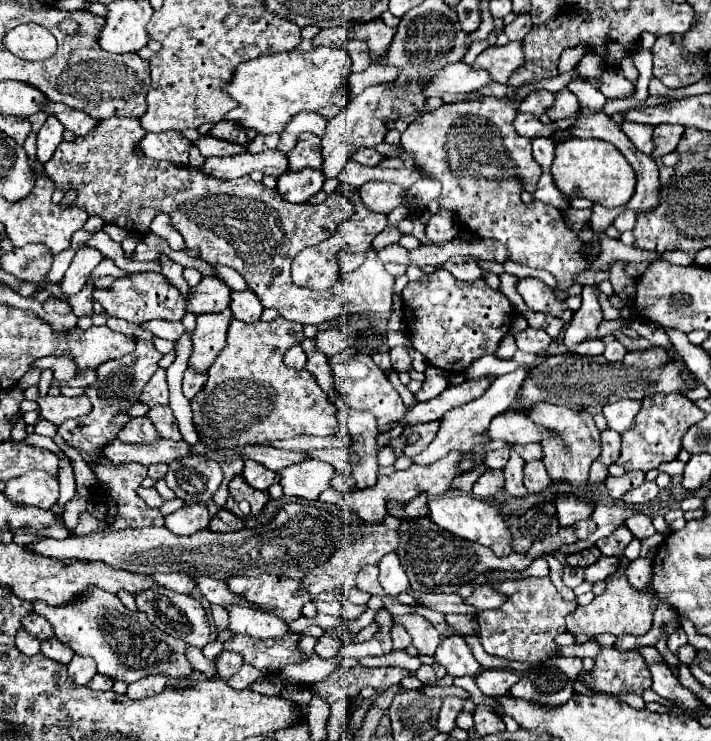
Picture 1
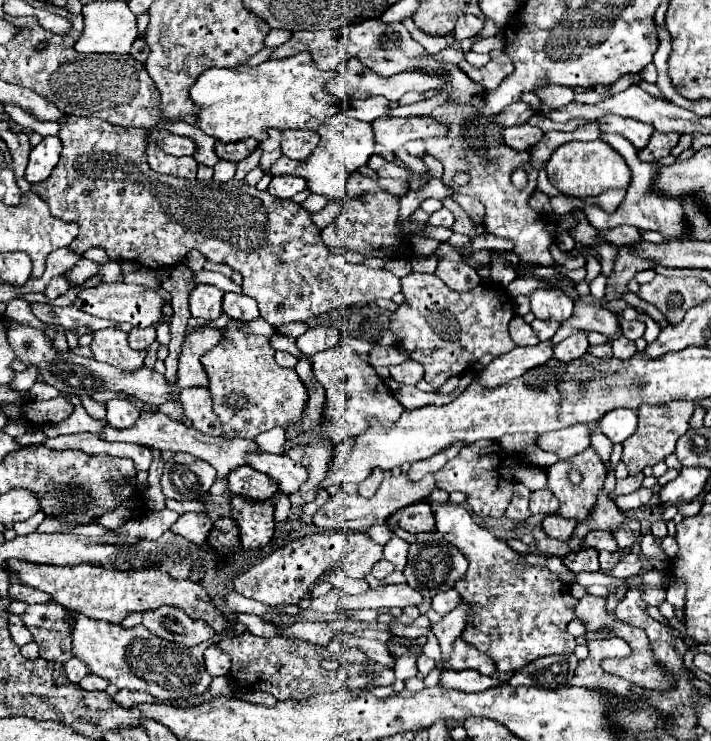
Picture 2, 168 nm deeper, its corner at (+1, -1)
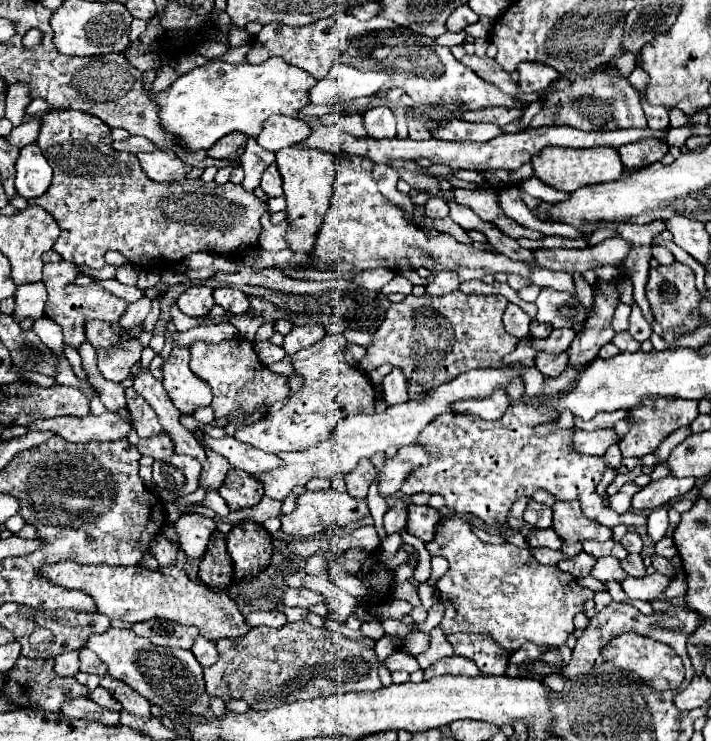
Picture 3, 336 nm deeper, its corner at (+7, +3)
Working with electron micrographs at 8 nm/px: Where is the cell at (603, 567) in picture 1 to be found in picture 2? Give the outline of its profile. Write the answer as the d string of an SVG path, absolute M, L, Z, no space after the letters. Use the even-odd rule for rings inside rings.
M628 552L620 558L620 562L612 570L606 570L604 574L614 578L630 578L630 576L636 576L638 572L640 572L640 556L634 552Z

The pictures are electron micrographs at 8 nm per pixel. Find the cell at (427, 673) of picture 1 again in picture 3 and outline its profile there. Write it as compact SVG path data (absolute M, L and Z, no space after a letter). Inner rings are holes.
M412 632L406 636L404 644L410 648L410 652L422 654L430 646L430 634L428 632Z

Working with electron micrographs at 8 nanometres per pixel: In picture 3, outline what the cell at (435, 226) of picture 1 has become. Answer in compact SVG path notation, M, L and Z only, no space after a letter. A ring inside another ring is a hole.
M428 198L426 202L426 216L428 218L446 218L450 208L448 208L448 202L442 200L442 198Z

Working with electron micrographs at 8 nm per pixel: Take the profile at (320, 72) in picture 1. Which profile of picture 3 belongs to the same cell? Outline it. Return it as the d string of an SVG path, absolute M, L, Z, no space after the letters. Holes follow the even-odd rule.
M270 58L260 66L206 62L200 68L178 76L166 90L150 96L158 106L160 128L174 136L174 142L188 152L208 150L230 132L256 136L260 124L272 114L298 116L298 110L308 104L308 88L316 80L308 72L286 64L280 58Z

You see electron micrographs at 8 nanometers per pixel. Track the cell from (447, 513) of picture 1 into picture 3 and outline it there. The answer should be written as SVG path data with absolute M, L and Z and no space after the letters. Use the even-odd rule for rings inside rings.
M446 516L436 530L436 538L426 544L426 550L432 556L444 556L450 562L450 570L436 582L440 592L440 602L444 604L444 618L440 622L442 632L488 632L502 648L514 652L520 644L548 644L560 646L574 632L572 618L582 612L584 602L594 598L594 592L578 586L574 576L560 572L558 566L544 566L532 560L530 548L518 548L514 544L486 544L476 538L470 530L470 524L458 516Z

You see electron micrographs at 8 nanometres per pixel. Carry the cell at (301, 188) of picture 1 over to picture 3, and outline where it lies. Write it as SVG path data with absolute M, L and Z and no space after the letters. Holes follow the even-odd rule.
M270 164L270 166L264 170L260 188L262 188L270 198L274 198L274 196L282 196L282 176L280 176L276 164Z

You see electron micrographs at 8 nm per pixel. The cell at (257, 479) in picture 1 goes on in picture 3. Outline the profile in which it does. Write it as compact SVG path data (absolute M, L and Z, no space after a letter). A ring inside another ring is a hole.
M228 470L228 476L224 480L224 488L220 488L220 496L226 500L230 510L242 510L252 508L262 500L264 488L260 488L260 482L240 470Z

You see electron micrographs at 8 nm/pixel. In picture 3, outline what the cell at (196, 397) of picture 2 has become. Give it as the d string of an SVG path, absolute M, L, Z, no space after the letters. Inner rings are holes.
M208 452L204 464L202 464L202 472L200 472L200 488L204 488L206 492L216 492L226 478L228 472L228 462L222 460L222 456L216 456L214 452Z

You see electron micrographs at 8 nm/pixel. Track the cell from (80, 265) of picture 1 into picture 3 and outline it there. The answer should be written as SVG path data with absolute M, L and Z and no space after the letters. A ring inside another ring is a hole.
M42 282L18 286L14 292L14 300L16 300L16 304L14 304L12 318L16 322L22 322L26 318L40 318L40 316L44 316L46 288Z

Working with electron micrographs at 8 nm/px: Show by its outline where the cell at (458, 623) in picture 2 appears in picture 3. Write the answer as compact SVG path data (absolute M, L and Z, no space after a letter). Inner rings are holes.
M434 628L430 632L430 648L426 652L422 652L416 660L418 660L420 668L426 670L428 666L432 666L434 662L438 662L440 658L448 658L452 654L454 654L452 644L446 640L446 636L440 632L440 628Z

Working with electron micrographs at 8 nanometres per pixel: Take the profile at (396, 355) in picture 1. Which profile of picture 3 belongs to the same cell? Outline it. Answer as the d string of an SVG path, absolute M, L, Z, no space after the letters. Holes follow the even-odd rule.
M394 368L382 382L382 392L384 392L384 402L388 406L400 404L408 400L408 382L404 380L404 374Z

